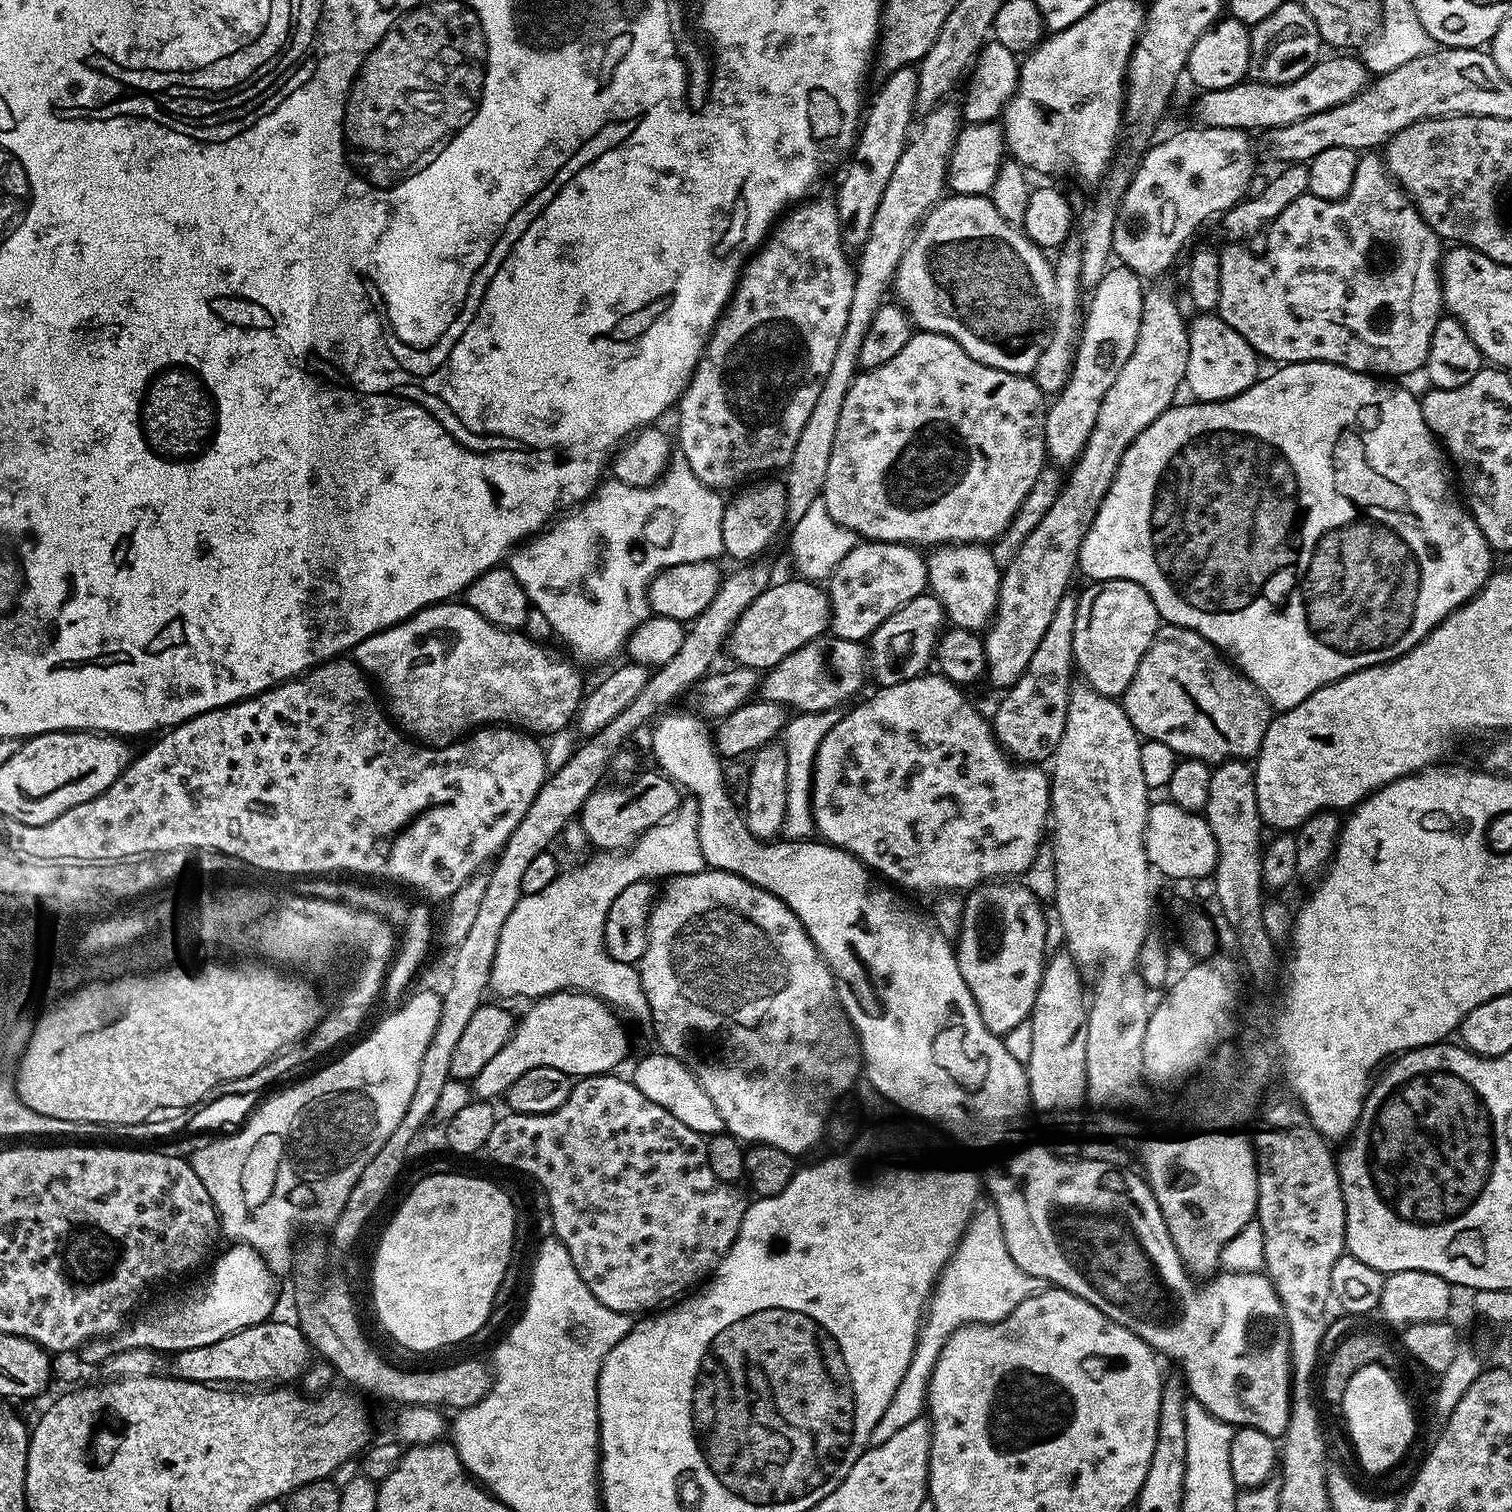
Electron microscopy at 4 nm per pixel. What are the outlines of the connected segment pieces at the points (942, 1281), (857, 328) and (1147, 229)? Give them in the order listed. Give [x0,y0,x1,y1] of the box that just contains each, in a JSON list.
[[868,1206,1050,1446],[783,102,962,525],[1115,127,1257,278]]

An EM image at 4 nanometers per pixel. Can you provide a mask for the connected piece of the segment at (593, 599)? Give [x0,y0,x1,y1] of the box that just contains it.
[506,458,725,664]

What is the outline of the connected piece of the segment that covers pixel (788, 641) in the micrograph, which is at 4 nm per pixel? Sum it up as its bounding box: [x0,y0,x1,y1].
[726,579,832,670]

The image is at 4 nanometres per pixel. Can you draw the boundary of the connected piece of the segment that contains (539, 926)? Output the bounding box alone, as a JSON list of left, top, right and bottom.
[490,798,706,1020]

